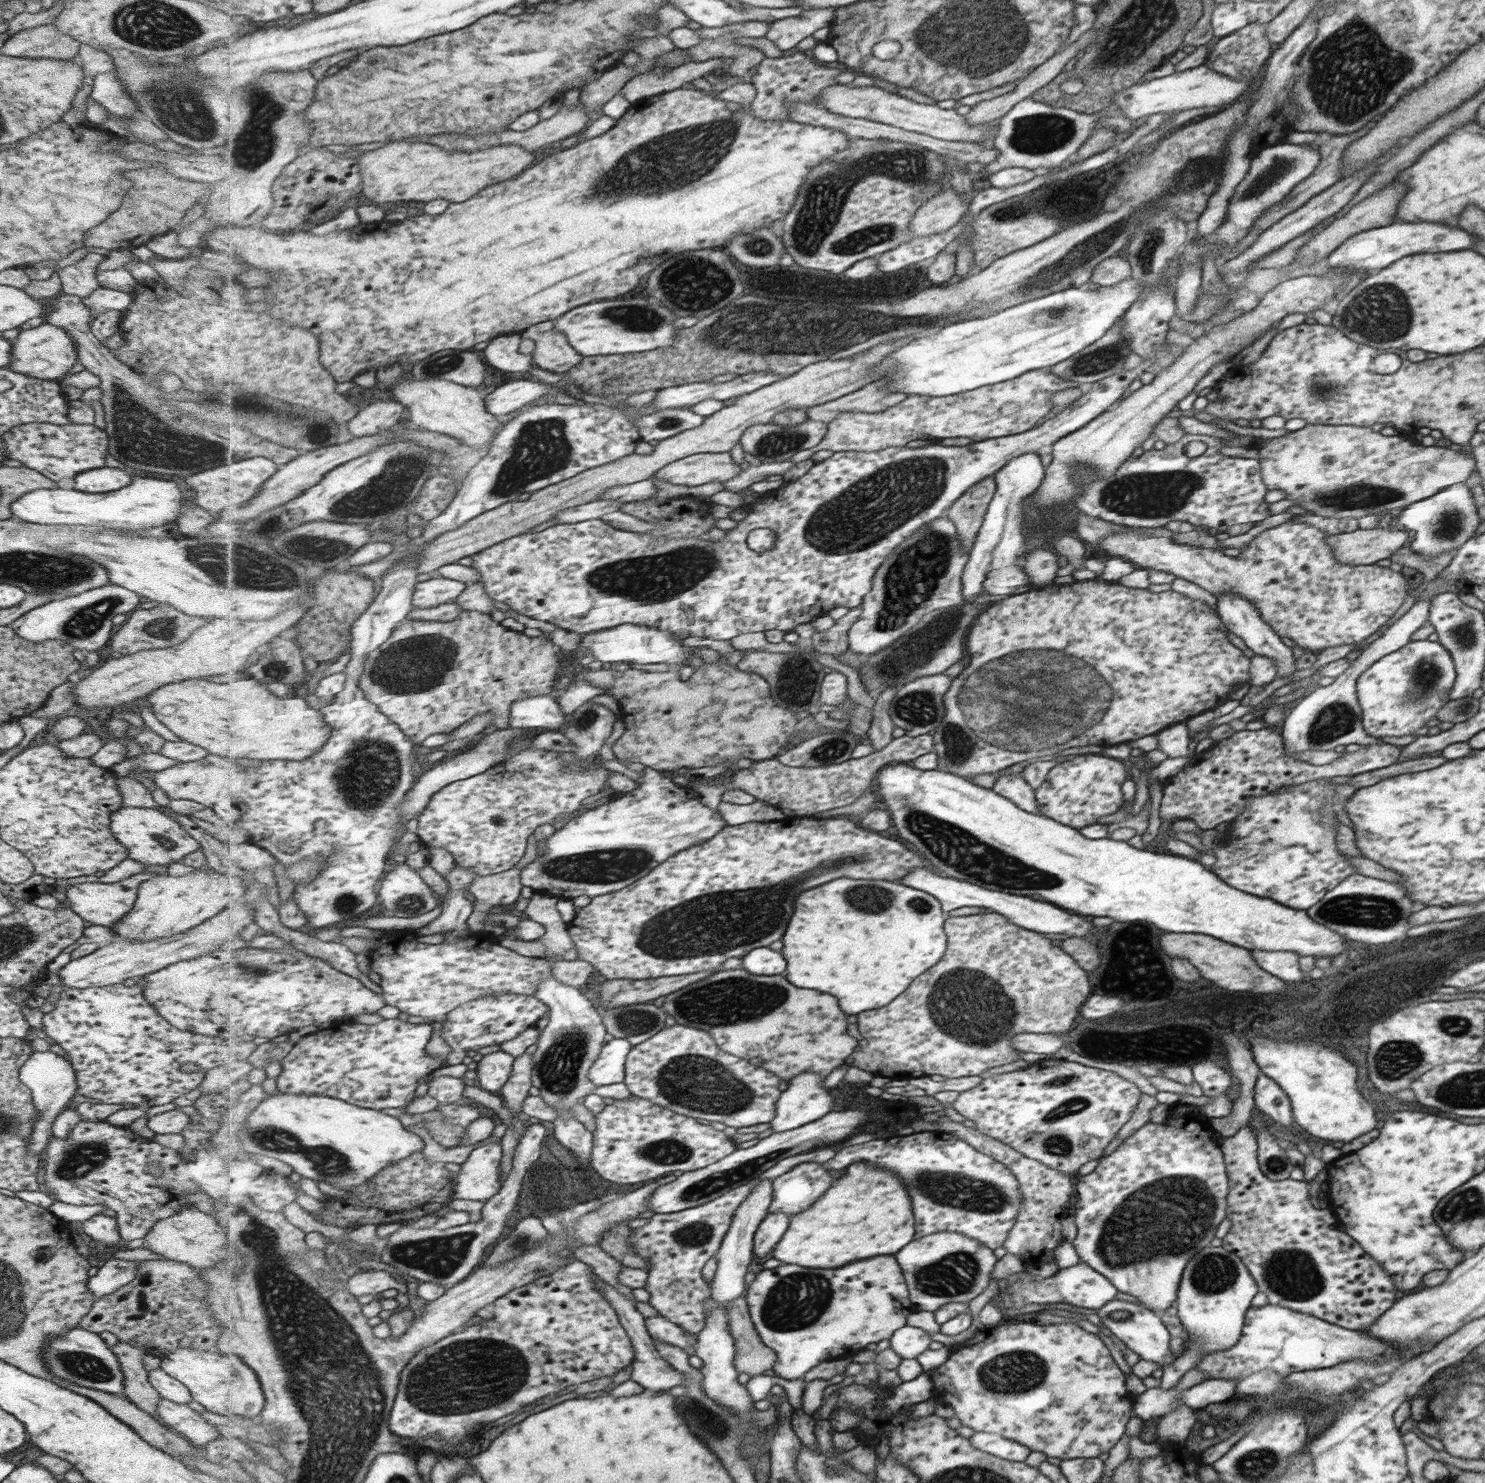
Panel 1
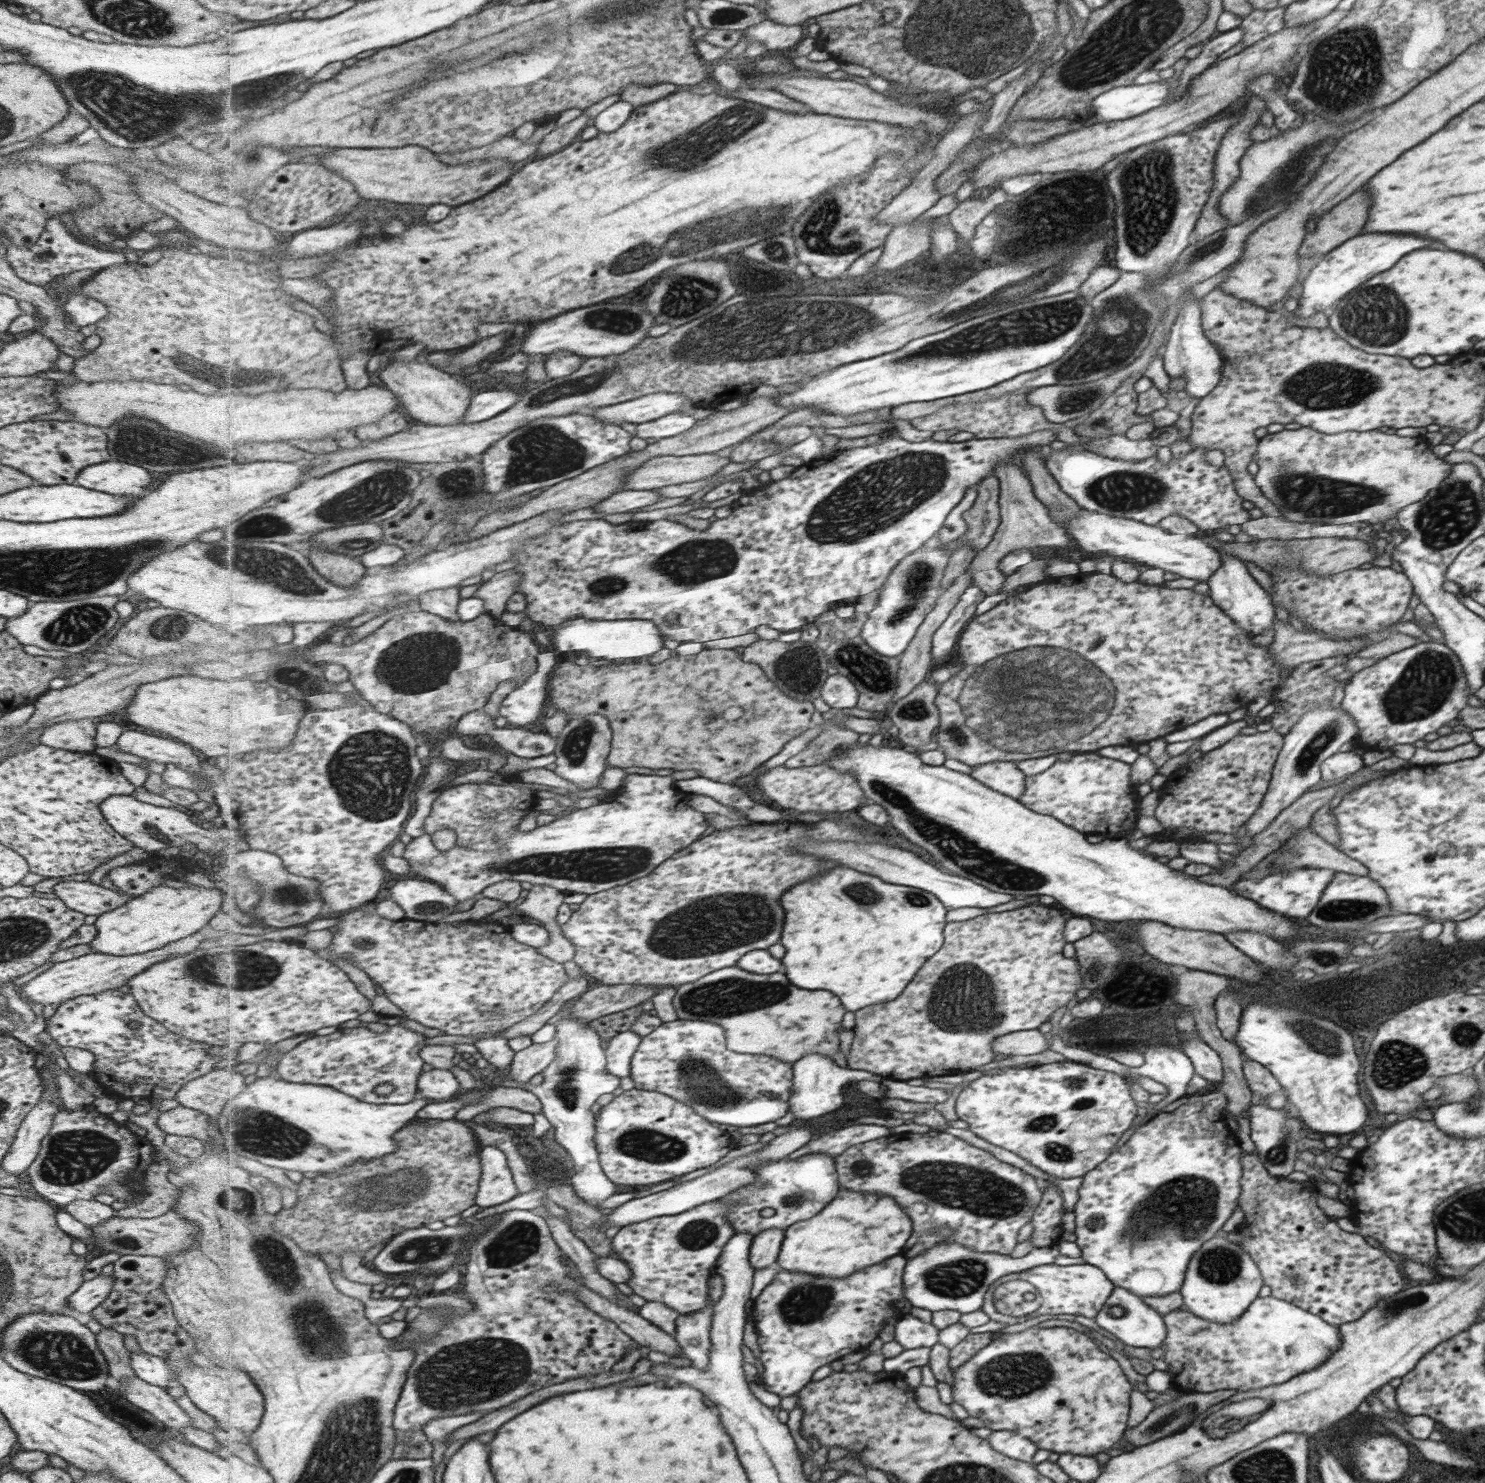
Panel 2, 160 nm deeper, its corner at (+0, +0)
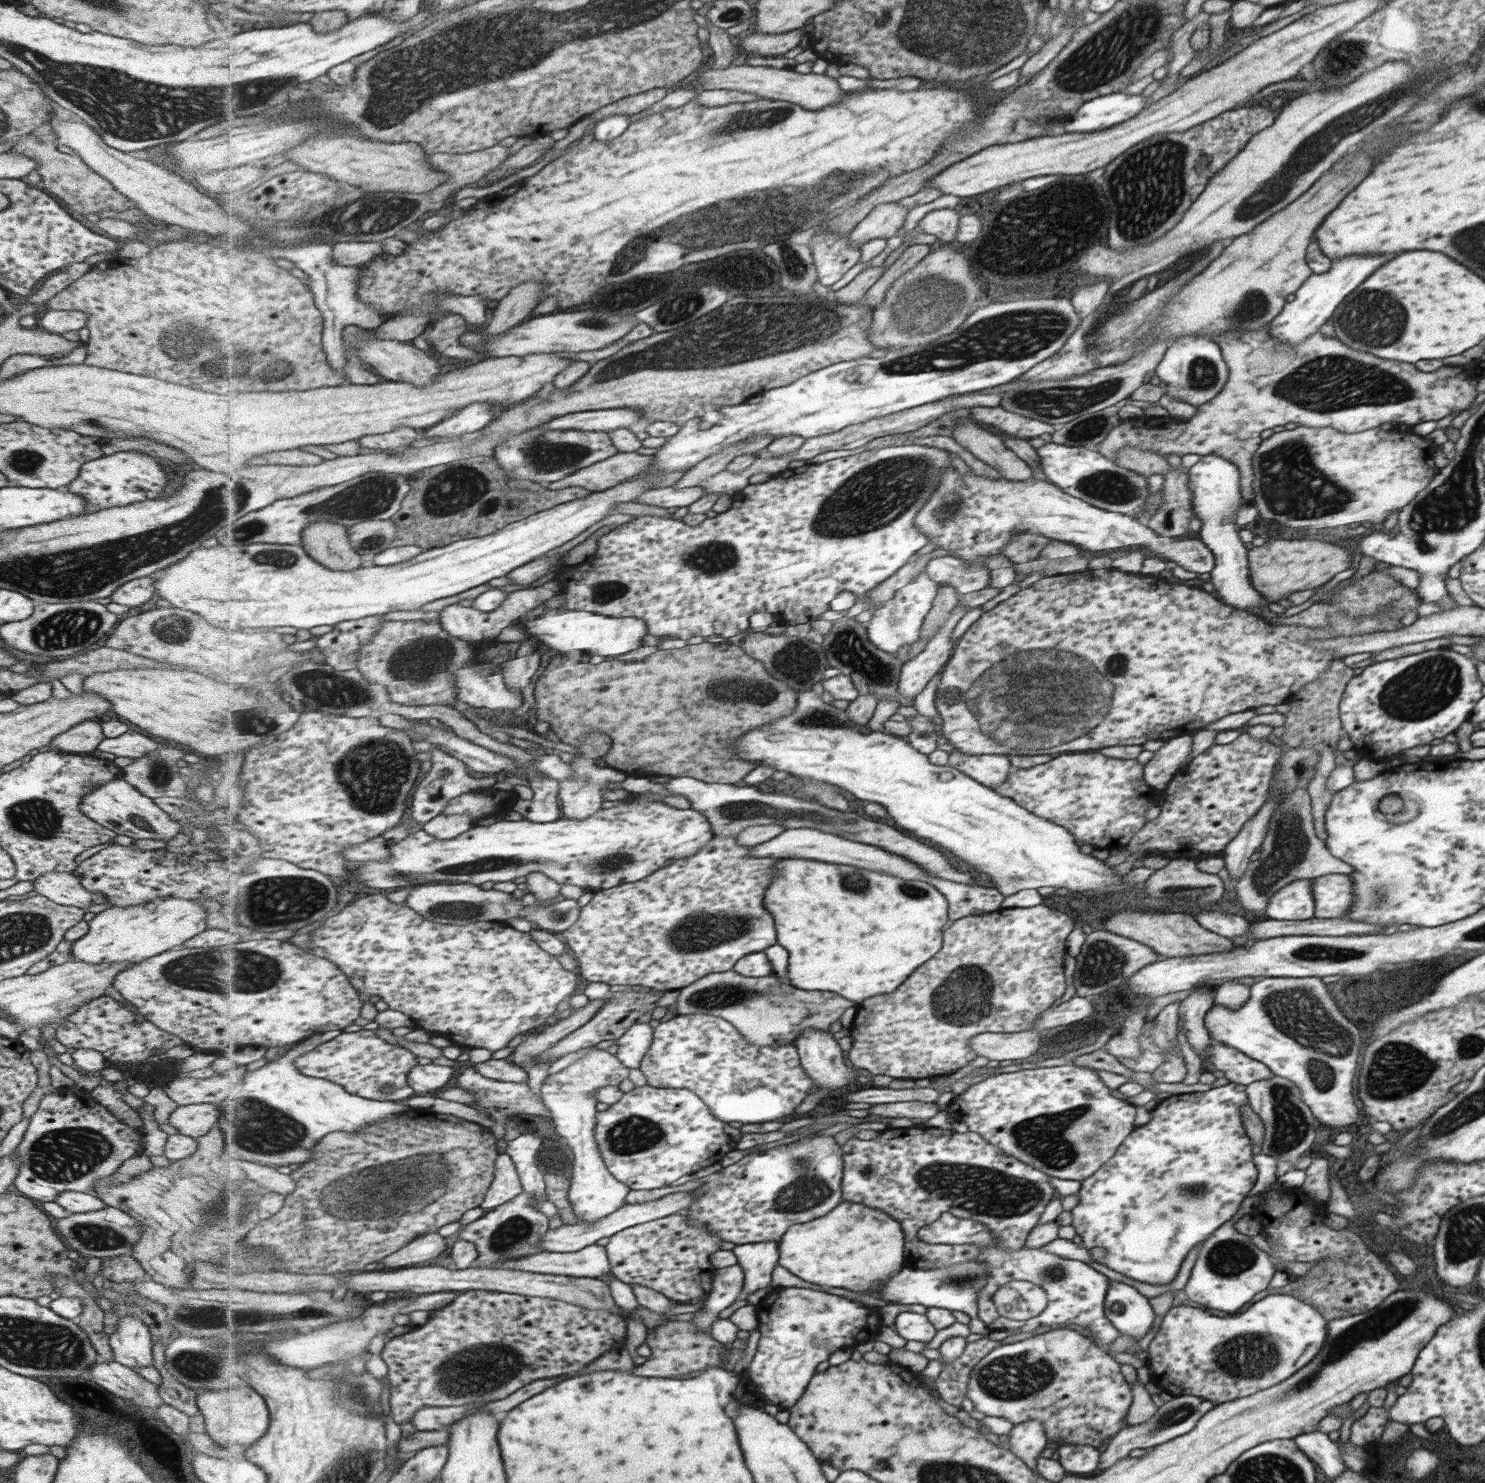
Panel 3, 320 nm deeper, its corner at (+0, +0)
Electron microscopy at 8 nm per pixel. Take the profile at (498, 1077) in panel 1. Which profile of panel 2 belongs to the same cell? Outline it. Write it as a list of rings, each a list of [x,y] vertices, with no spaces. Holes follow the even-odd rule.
[[[373,903],[339,915],[338,930],[326,948],[327,952],[348,958],[364,970],[407,1018],[445,1034],[474,1036],[478,1038],[474,1045],[489,1064],[498,1070],[509,1069],[516,1052],[509,1048],[509,1039],[503,1036],[503,1030],[537,1014],[569,982],[563,963],[539,954],[534,946],[517,942],[510,927],[503,926],[498,920],[491,924],[483,924],[483,921],[481,924],[472,921],[437,924],[405,918],[388,920],[375,910],[377,904]]]

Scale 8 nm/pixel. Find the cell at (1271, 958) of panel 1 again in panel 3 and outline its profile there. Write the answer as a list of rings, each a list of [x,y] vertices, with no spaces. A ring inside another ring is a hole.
[[[1217,910],[1199,911],[1194,914],[1197,924],[1223,938],[1237,938],[1249,934],[1249,922],[1237,915],[1227,915]]]

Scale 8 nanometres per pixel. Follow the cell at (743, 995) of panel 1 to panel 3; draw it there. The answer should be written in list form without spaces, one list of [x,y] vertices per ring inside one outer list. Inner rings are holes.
[[[735,969],[709,974],[680,989],[677,1014],[708,1014],[732,1022],[754,1045],[777,1046],[796,1044],[796,1038],[805,1029],[828,1031],[845,1010],[856,1006],[835,992],[805,992],[795,986],[783,984],[773,974],[753,978],[743,976]]]

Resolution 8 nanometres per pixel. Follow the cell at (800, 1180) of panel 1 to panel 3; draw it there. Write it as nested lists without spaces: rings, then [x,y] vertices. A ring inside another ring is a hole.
[[[833,1135],[804,1137],[786,1145],[753,1151],[737,1161],[737,1164],[701,1177],[701,1186],[694,1190],[698,1199],[681,1213],[688,1216],[690,1224],[698,1224],[735,1245],[780,1241],[793,1225],[821,1218],[843,1202],[843,1148],[835,1140]]]

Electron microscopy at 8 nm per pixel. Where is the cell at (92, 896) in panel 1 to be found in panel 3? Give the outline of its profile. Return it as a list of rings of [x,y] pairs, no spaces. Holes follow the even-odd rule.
[[[44,872],[32,880],[33,890],[58,905],[86,909],[94,900],[93,894],[85,890],[78,877],[66,872]]]

